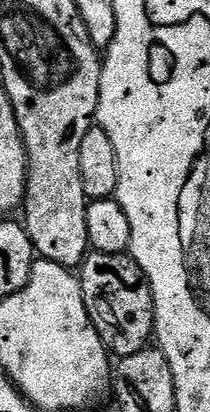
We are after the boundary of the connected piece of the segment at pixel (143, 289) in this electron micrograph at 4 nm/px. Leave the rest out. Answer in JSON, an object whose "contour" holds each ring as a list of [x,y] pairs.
{"contour":[[[90,251],[79,269],[79,279],[87,306],[87,314],[95,326],[99,338],[105,343],[105,347],[109,349],[110,353],[114,357],[120,358],[146,348],[155,336],[153,331],[153,292],[149,289],[149,279],[145,276],[144,270],[136,264],[132,256]]]}

